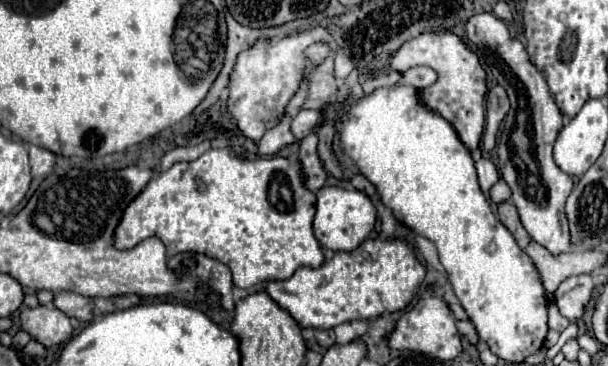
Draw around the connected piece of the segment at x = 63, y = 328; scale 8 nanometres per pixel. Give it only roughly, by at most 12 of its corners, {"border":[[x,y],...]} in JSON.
{"border":[[53,306],[25,308],[21,330],[47,348],[73,332]]}

